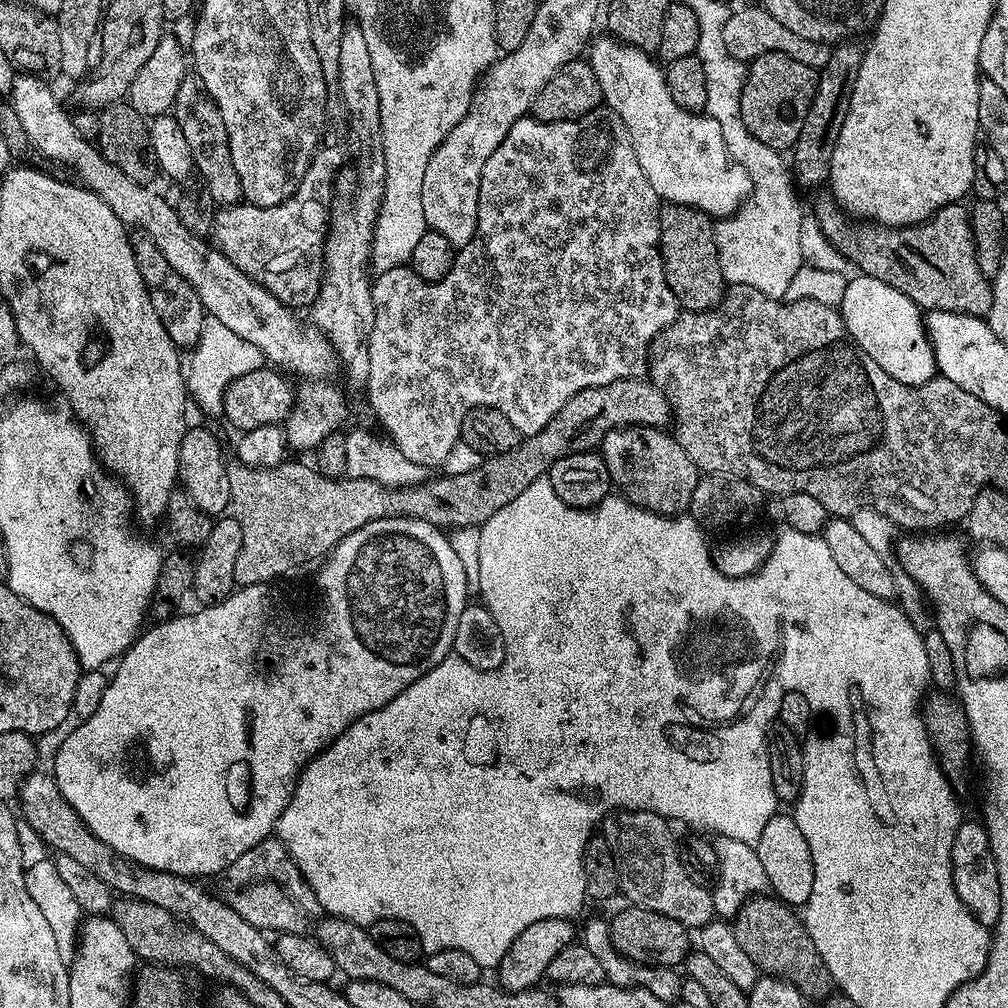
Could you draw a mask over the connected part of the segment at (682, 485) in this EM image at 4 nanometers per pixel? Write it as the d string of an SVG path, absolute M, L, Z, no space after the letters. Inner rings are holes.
M647 426L615 428L604 435L598 451L606 462L606 470L610 470L613 485L624 488L620 490L625 500L663 516L679 516L689 511L702 472L690 454L682 450L675 435L666 433L664 428Z

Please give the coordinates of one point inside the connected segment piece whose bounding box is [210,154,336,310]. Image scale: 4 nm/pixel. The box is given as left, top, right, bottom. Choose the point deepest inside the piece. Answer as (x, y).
(281, 247)

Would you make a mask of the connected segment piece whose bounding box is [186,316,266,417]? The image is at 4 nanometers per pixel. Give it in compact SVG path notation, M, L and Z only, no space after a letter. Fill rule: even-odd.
M208 316L204 321L202 338L195 348L191 349L192 361L186 364L186 383L191 399L208 415L219 417L224 410L224 391L234 378L242 378L242 374L250 374L254 370L265 367L266 361L262 350L246 342L246 338L238 338L230 330L218 322L218 318Z

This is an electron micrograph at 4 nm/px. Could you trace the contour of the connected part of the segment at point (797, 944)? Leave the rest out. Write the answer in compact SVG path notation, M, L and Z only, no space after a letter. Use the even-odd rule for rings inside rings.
M761 894L749 898L731 921L734 938L738 938L738 946L742 946L742 950L746 950L750 962L754 962L754 966L760 969L763 975L777 976L779 980L790 982L809 1001L823 1001L833 995L832 975L826 966L826 962L822 962L822 954L818 954L818 950L814 946L814 938L810 938L810 934L806 930L804 923L802 923L801 917L797 913L795 916L788 908L791 907L785 901L772 894Z

